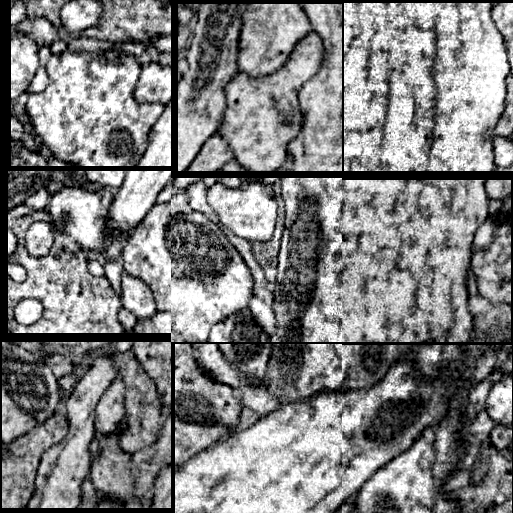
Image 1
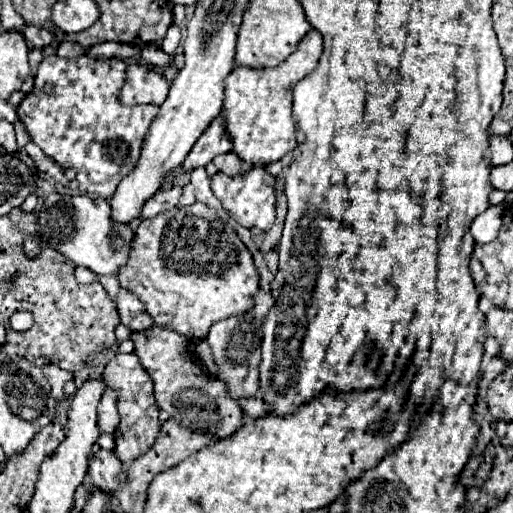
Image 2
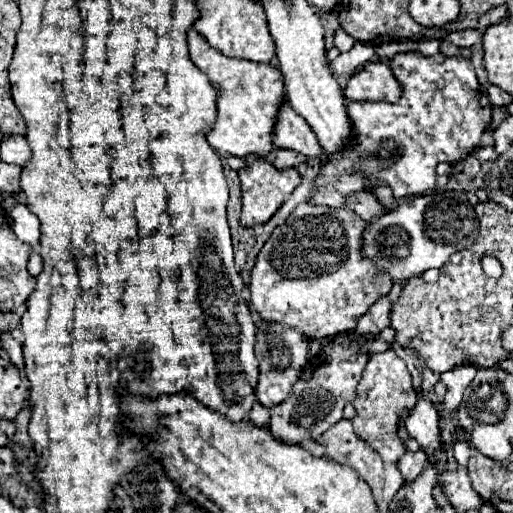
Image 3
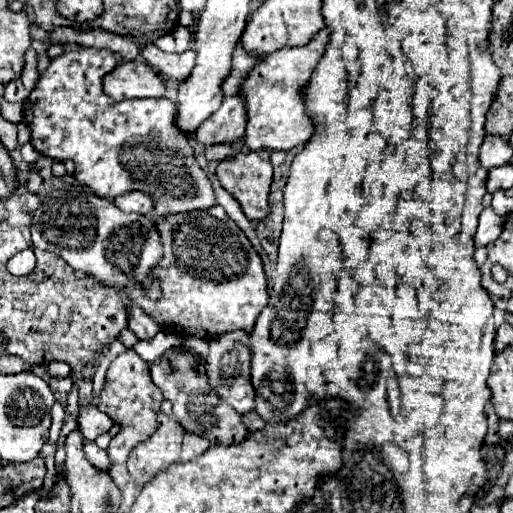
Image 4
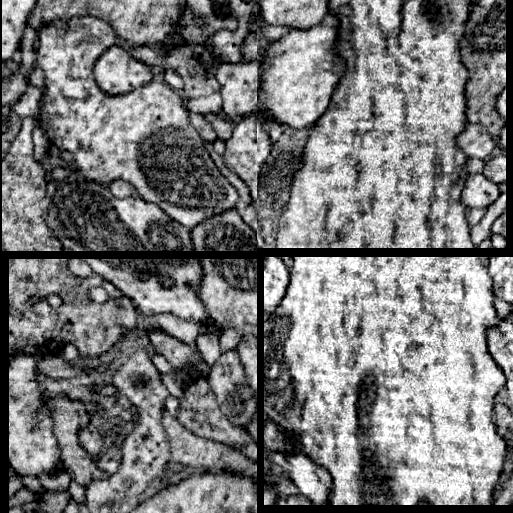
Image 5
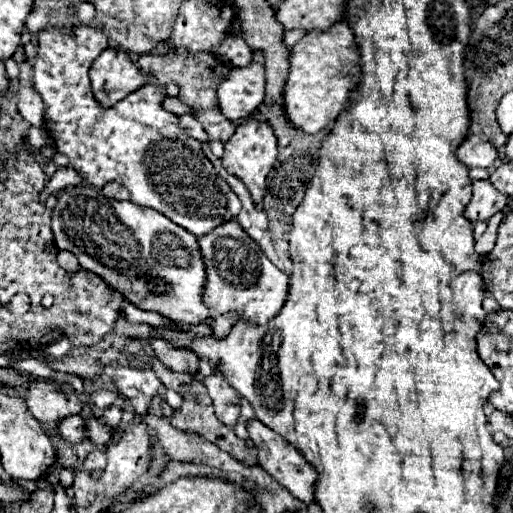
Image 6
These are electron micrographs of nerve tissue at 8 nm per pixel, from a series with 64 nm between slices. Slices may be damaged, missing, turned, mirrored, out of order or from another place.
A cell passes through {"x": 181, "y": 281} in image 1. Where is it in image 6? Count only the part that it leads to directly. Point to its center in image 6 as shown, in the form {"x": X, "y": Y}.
{"x": 241, "y": 278}

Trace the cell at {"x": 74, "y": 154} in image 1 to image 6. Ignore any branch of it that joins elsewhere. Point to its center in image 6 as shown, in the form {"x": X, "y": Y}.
{"x": 137, "y": 143}

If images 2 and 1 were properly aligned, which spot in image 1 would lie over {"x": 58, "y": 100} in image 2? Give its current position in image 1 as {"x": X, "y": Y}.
{"x": 68, "y": 94}

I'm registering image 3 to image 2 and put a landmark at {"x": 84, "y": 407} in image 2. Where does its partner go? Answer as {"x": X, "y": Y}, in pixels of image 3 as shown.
{"x": 428, "y": 407}

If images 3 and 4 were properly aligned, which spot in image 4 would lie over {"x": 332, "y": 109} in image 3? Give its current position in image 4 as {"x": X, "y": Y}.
{"x": 180, "y": 109}

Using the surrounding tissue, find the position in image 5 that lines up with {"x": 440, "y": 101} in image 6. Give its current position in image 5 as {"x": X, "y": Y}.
{"x": 433, "y": 92}

